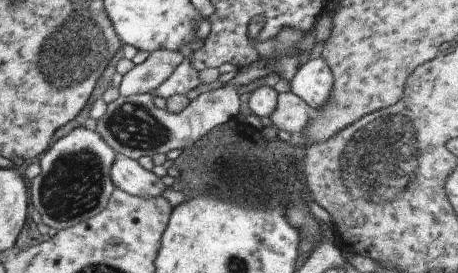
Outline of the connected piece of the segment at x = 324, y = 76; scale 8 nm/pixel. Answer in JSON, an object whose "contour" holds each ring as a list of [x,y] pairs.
{"contour":[[[316,58],[301,63],[288,83],[293,95],[315,109],[330,98],[332,75],[325,62]]]}

